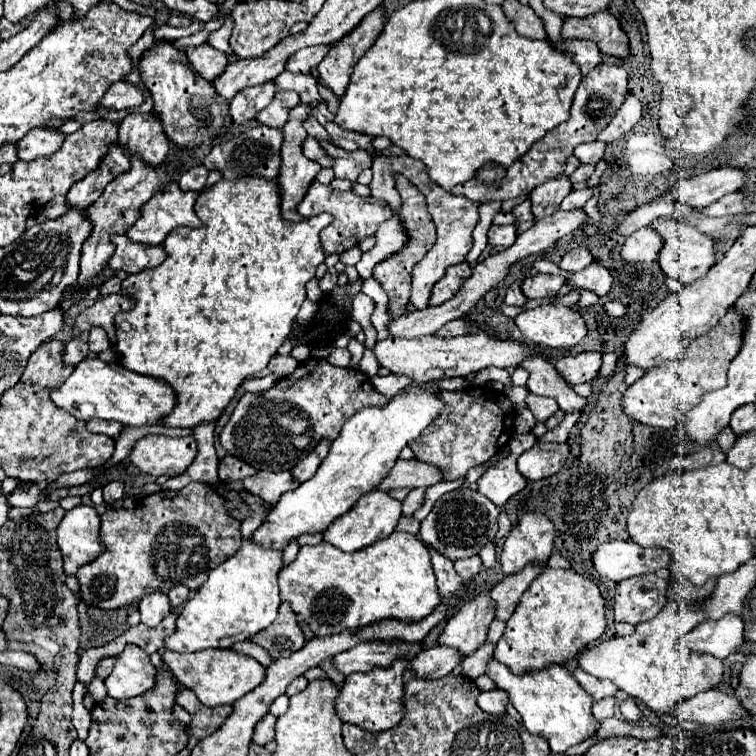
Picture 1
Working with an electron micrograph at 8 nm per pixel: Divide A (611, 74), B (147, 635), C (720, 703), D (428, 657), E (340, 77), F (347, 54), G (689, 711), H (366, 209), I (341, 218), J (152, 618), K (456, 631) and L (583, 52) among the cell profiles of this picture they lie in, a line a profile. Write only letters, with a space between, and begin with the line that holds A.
A
B
C G
D
E F
H I
J
K
L

